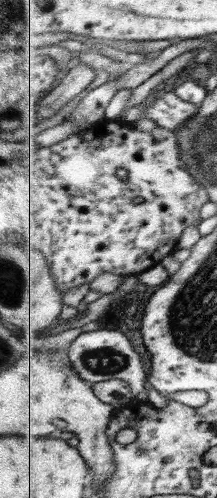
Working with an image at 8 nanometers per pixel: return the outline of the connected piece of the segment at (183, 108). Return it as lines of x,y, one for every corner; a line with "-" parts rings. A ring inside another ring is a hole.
175,91
156,97
147,108
145,117
155,119
159,127
177,132
200,111
200,105
183,100

